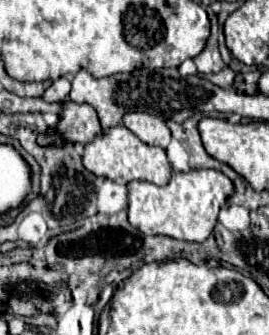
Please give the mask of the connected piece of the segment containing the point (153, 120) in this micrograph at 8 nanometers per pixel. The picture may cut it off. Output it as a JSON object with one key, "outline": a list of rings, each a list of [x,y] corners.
{"outline":[[[125,113],[123,125],[137,135],[147,145],[167,147],[171,141],[171,131],[165,125],[165,119],[149,113]]]}

